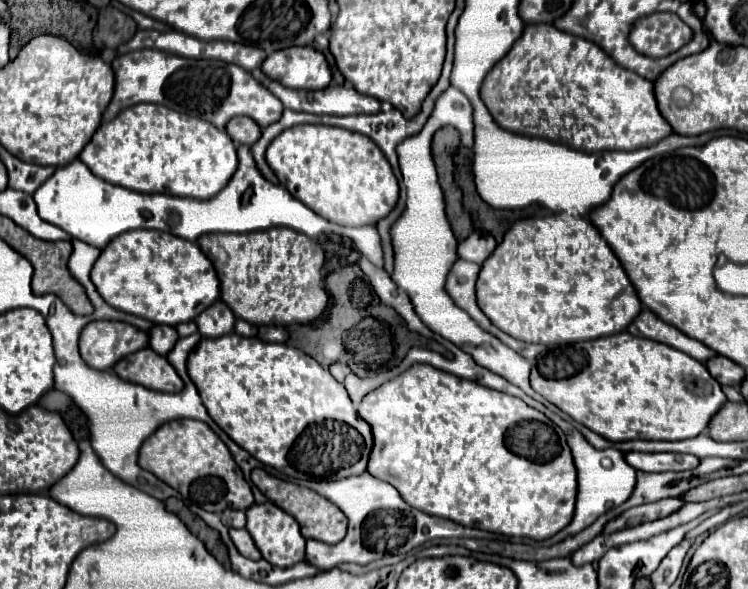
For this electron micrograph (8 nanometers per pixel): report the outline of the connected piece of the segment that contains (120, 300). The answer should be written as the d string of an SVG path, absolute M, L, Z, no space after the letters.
M158 230L118 234L100 252L90 278L110 306L168 326L194 320L220 296L218 276L202 250L190 240Z

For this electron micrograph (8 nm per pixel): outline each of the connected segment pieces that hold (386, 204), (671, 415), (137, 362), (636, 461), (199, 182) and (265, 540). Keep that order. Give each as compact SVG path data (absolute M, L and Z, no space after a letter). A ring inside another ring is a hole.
M298 124L284 132L280 132L266 150L266 162L272 172L280 180L280 184L294 194L302 204L314 210L318 216L336 222L340 226L364 226L376 224L382 216L386 216L398 202L398 182L392 174L392 168L382 156L382 150L366 136L358 132L350 132L344 128L322 126L322 124Z
M620 332L596 340L550 346L536 356L530 370L530 386L576 422L598 432L610 442L622 440L686 440L706 432L710 418L722 408L726 396L706 366L692 356L654 342Z
M152 348L138 350L120 362L114 364L114 372L128 380L142 384L150 390L160 390L160 392L180 392L184 388L180 376L176 370L170 366L170 362L164 356L158 356Z
M628 452L624 460L644 472L668 472L668 470L694 470L698 466L698 458L690 454L646 454L646 452Z
M134 104L130 108L124 108L114 120L104 122L96 130L92 140L80 152L78 160L82 160L94 172L94 176L110 184L124 186L128 190L166 192L172 196L188 196L202 200L216 196L238 166L236 148L226 132L218 130L212 124L206 124L206 120L180 114L176 110L158 104Z
M272 502L254 504L254 506L250 506L246 510L246 518L248 518L246 530L250 532L252 540L258 544L258 550L260 550L264 560L268 560L270 564L280 566L280 568L288 568L288 566L294 566L294 564L304 560L304 544L306 542L304 542L304 538L300 534L300 526L282 508L278 508Z

